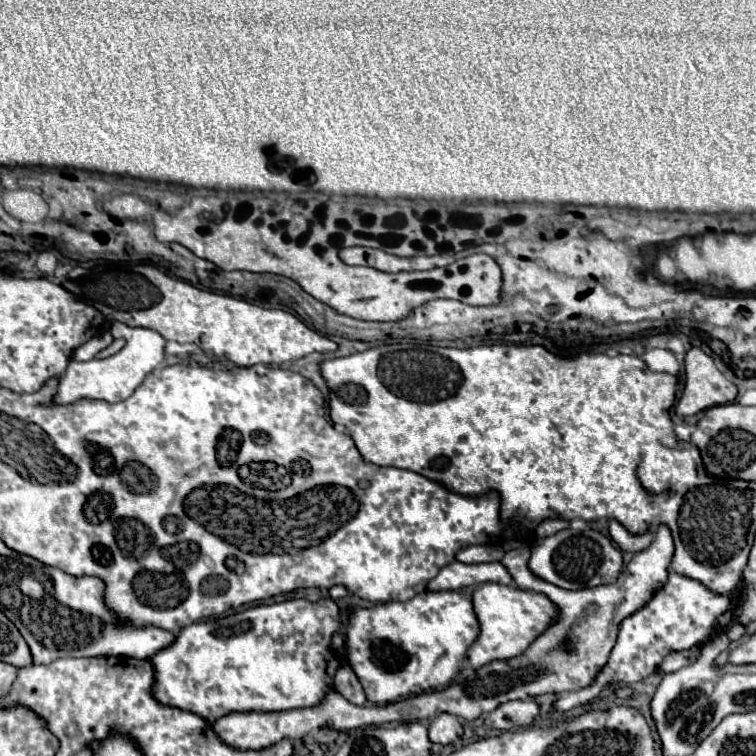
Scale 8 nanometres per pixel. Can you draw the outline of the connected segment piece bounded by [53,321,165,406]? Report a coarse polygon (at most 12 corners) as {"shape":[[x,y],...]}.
{"shape":[[111,322],[115,356],[71,360],[53,404],[121,402],[159,362],[165,338]]}

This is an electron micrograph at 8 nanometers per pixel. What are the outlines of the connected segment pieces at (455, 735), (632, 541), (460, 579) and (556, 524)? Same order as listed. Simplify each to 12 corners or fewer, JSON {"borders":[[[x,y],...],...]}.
{"borders":[[[439,714],[429,722],[429,740],[451,744],[463,736],[453,714]],[[617,520],[609,522],[611,540],[623,552],[643,552],[655,538],[629,534]],[[451,562],[429,590],[459,590],[485,582],[511,584],[501,562]],[[543,520],[535,528],[541,538],[569,526],[567,520]]]}

